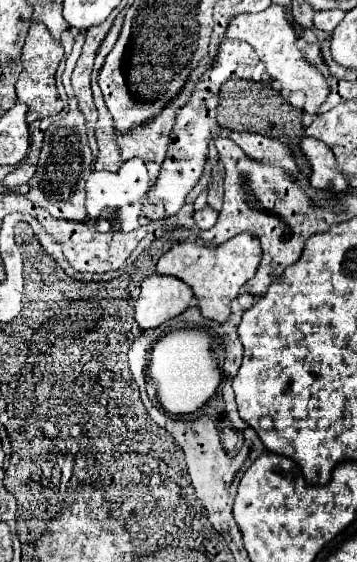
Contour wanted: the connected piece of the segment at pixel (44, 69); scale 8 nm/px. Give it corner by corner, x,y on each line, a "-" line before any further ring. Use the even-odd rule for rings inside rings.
32,23
30,31
26,35
26,43
22,47
24,69
22,69
18,83
16,83
18,99
28,105
28,117
26,117
28,123
50,117
50,115
58,115
62,111
64,103
58,97
58,89
56,89
56,83
54,83
54,75
56,75
56,69
58,69
58,63
60,63
62,57
64,57
64,49
58,41
52,39
46,25
44,23

